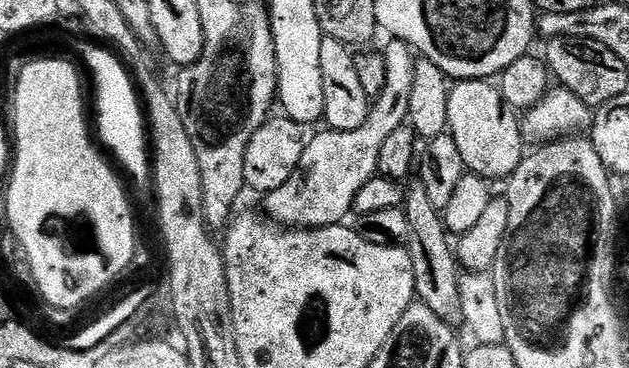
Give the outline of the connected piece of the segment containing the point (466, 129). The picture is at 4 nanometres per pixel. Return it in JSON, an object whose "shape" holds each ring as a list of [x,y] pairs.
{"shape":[[[490,80],[460,81],[451,85],[449,95],[449,119],[447,128],[451,138],[457,143],[457,151],[461,151],[461,159],[468,174],[483,178],[488,183],[502,182],[517,171],[525,156],[525,142],[520,118],[503,99],[502,93]]]}

